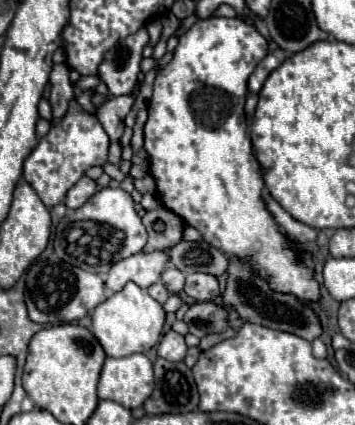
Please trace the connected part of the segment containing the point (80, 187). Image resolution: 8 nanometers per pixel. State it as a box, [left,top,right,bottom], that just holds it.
[65,175,97,209]

